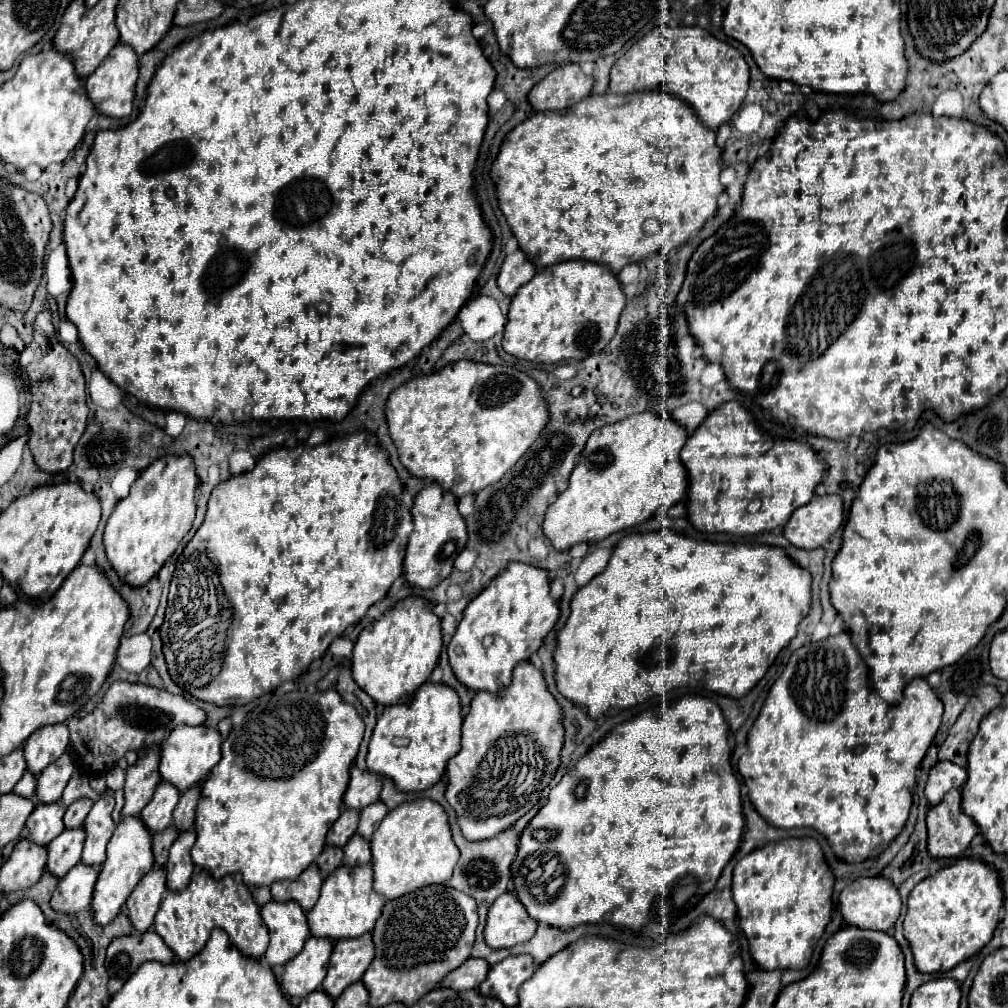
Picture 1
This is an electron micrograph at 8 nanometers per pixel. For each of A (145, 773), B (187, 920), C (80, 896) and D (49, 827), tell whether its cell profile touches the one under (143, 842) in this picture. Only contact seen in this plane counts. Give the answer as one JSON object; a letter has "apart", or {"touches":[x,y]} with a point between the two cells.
{"A":{"touches":[130,816]},"B":"apart","C":{"touches":[93,889]},"D":"apart"}

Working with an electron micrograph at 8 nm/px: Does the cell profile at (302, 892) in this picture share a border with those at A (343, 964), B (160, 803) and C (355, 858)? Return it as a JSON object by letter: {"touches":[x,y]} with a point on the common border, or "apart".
{"A":"apart","B":"apart","C":"apart"}

